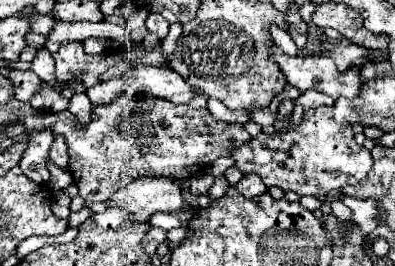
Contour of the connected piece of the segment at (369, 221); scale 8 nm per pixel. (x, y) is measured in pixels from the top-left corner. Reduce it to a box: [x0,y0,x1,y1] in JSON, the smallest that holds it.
[342,196,378,238]

